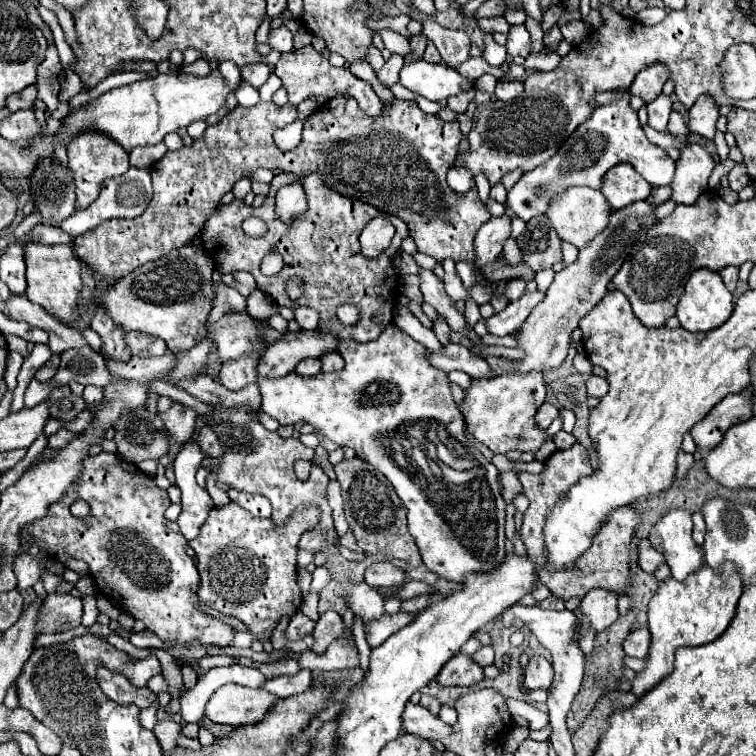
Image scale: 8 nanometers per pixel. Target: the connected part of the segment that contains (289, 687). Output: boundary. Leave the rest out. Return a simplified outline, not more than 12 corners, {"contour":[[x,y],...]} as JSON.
{"contour":[[312,671],[282,675],[266,681],[280,699],[304,693],[312,685]]}

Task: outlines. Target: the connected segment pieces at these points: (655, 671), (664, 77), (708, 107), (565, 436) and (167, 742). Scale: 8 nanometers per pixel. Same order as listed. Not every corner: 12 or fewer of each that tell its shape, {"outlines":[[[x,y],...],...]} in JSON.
{"outlines":[[[704,563],[662,581],[648,605],[642,697],[670,675],[678,647],[718,639],[744,583]],[[650,65],[636,75],[630,93],[654,101],[668,81],[664,65]],[[700,97],[688,111],[688,129],[704,139],[716,133],[718,105]],[[558,431],[552,437],[558,449],[568,449],[576,439],[572,433]],[[158,721],[154,735],[164,751],[178,747],[182,727],[172,721]]]}

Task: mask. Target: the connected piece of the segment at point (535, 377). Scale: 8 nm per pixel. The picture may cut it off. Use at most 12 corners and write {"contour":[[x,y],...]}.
{"contour":[[542,373],[472,379],[460,411],[492,453],[538,451]]}

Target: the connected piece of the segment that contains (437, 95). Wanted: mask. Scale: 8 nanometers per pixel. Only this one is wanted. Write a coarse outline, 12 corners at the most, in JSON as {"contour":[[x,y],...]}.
{"contour":[[404,65],[400,83],[430,101],[474,89],[456,69]]}

